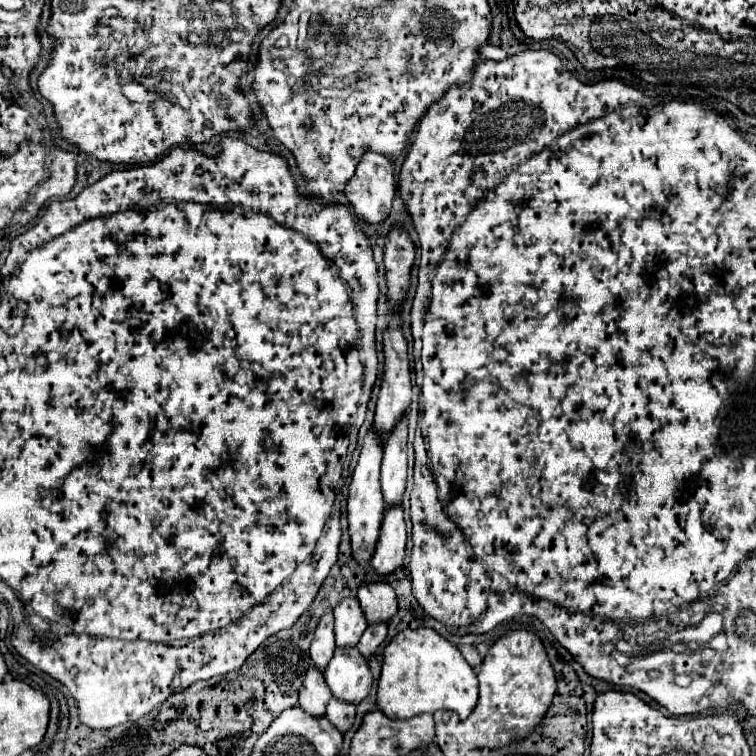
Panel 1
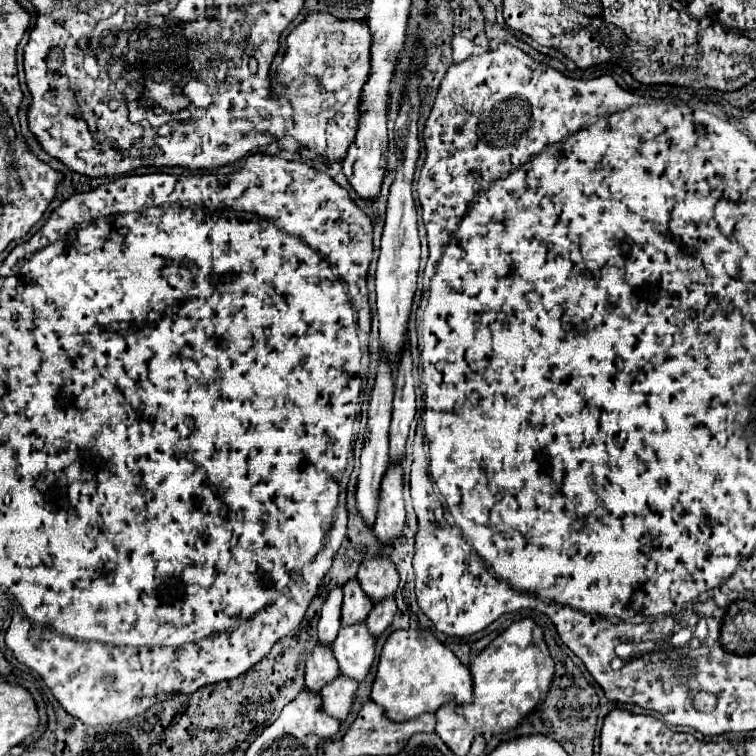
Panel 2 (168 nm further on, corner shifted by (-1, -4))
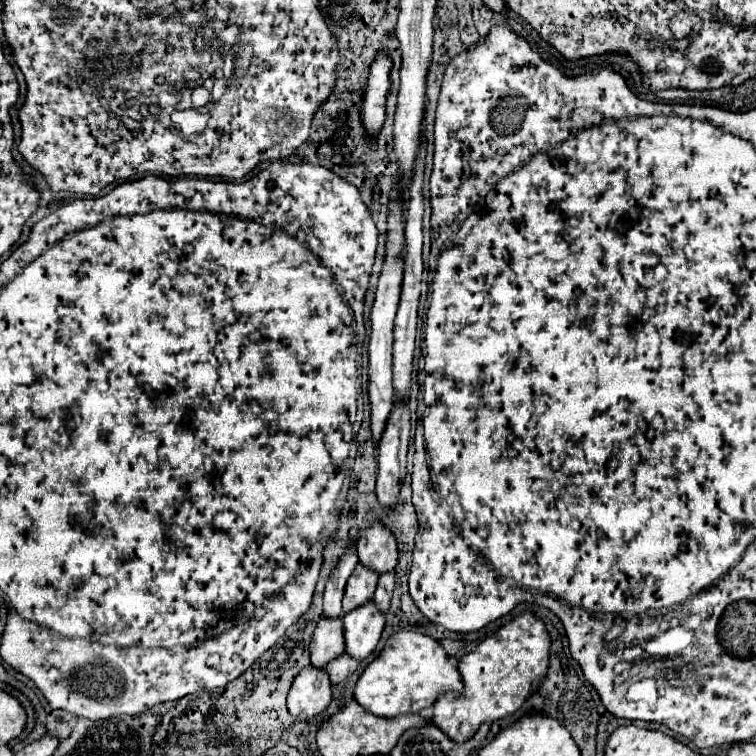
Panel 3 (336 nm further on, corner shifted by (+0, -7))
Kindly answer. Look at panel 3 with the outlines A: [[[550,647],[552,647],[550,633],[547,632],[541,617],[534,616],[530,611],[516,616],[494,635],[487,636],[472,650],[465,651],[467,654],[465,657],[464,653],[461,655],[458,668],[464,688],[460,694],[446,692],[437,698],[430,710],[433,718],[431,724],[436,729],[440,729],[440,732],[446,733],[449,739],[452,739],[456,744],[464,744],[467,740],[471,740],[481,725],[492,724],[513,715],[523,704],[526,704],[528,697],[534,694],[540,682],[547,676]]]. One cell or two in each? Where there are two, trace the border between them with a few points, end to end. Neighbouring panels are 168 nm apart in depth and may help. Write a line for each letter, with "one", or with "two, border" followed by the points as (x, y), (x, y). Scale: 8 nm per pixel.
A: one

